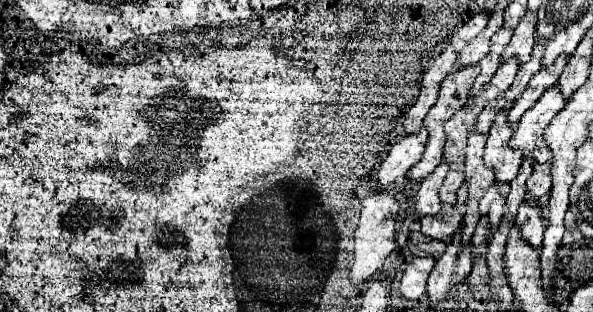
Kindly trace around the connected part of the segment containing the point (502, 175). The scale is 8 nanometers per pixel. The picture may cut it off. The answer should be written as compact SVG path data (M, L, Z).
M509 102L509 106L505 106L505 110L501 110L495 116L495 122L489 130L489 138L485 144L485 154L483 154L485 166L495 170L497 182L511 182L517 176L517 170L521 168L521 162L523 162L523 154L509 146L513 128L509 126L507 114L511 106L513 104Z

